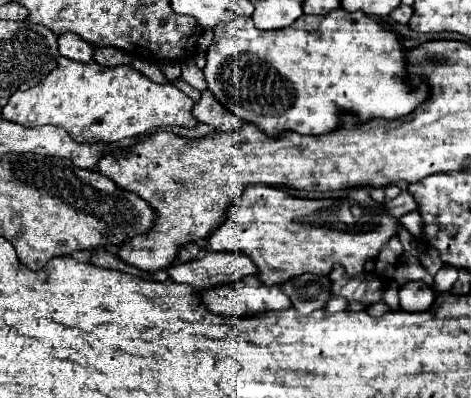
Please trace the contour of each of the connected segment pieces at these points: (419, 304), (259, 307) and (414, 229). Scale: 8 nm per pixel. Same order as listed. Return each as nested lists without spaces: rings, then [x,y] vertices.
[[[409,282],[399,288],[399,304],[405,312],[423,312],[429,310],[435,302],[435,292],[425,282]]]
[[[245,276],[239,282],[205,290],[201,298],[213,314],[227,318],[247,318],[291,306],[279,286],[265,286],[257,276]]]
[[[413,212],[413,214],[405,214],[401,218],[401,224],[413,234],[413,236],[419,236],[421,234],[421,228],[423,228],[423,220],[419,216],[419,212]]]

